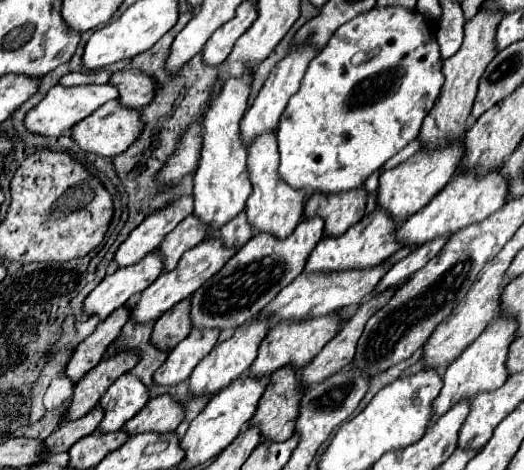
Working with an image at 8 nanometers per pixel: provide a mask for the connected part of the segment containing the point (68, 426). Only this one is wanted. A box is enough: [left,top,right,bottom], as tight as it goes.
[45,405,103,453]

